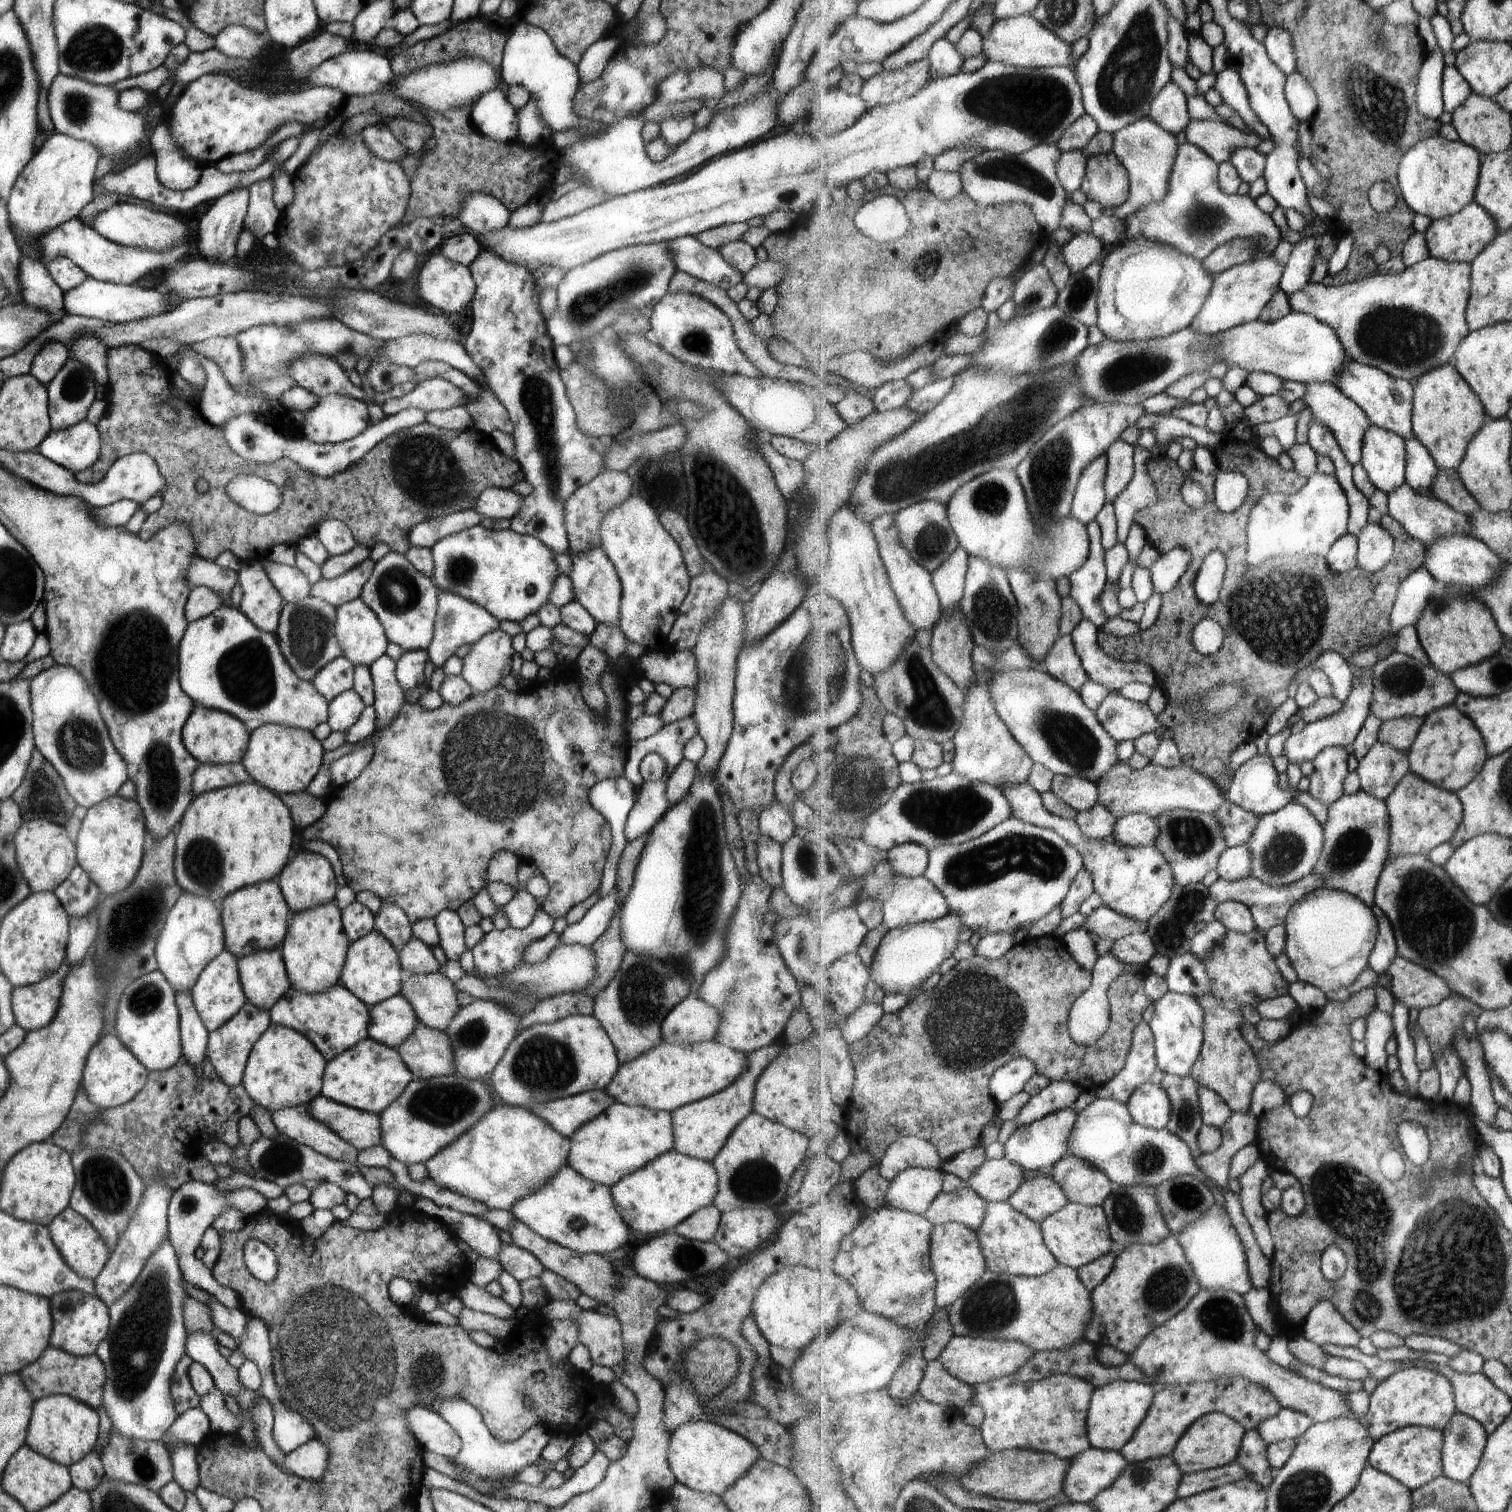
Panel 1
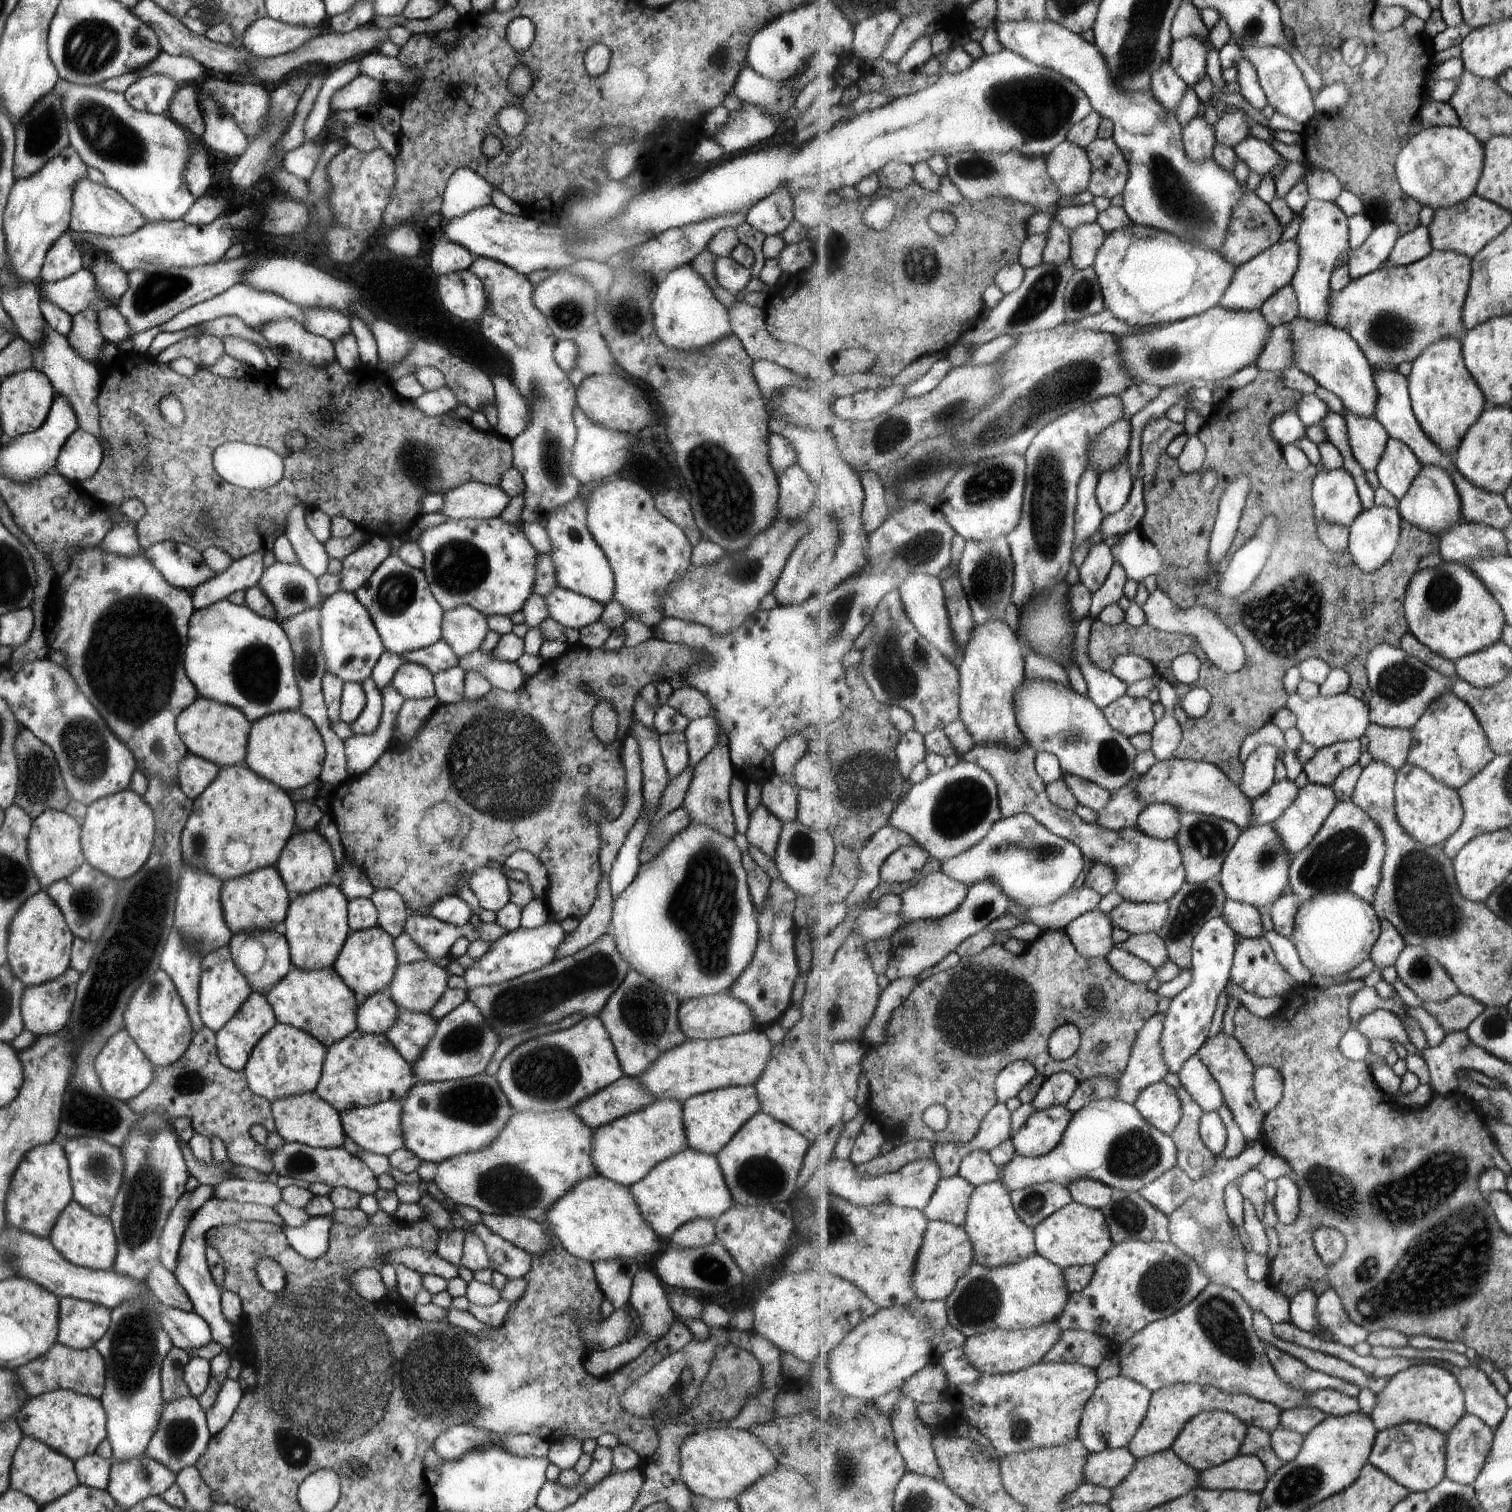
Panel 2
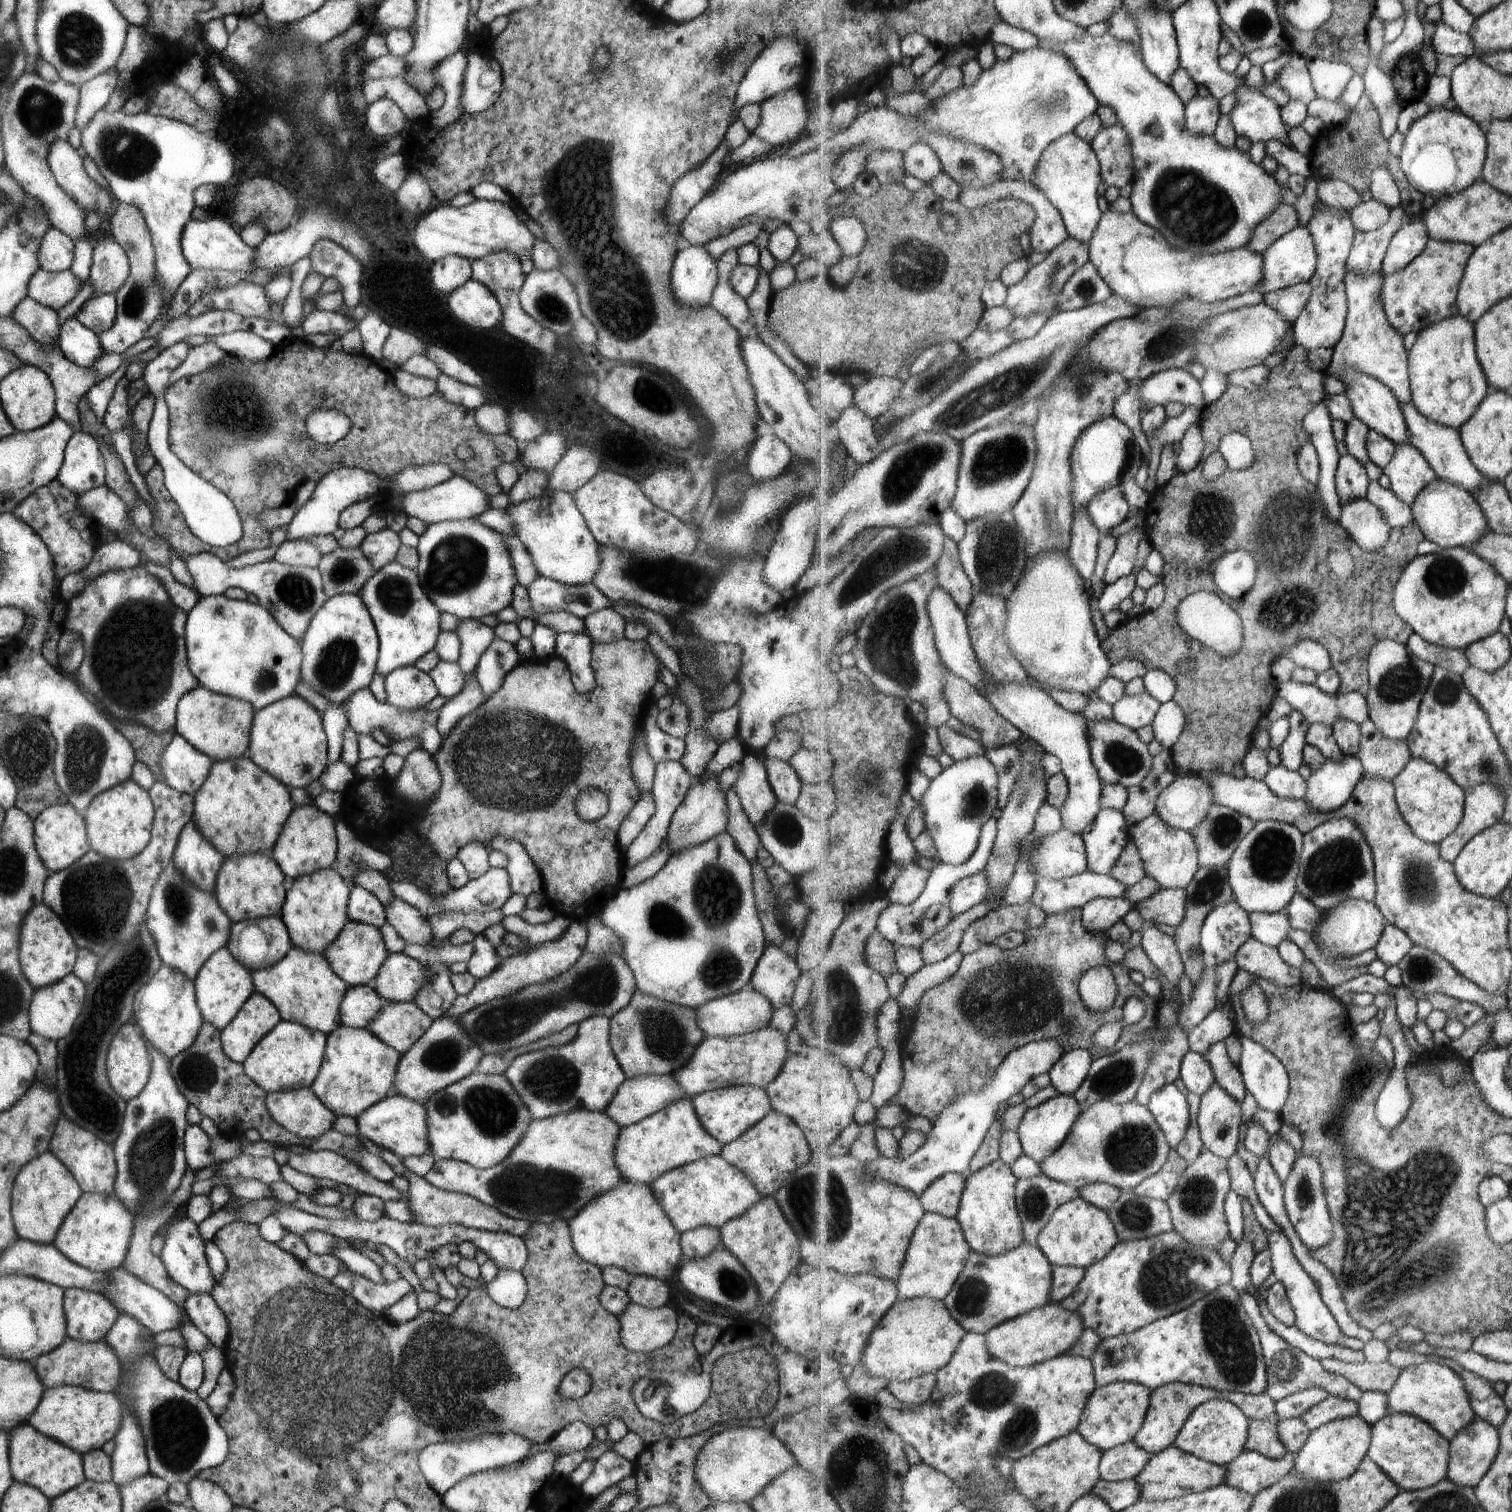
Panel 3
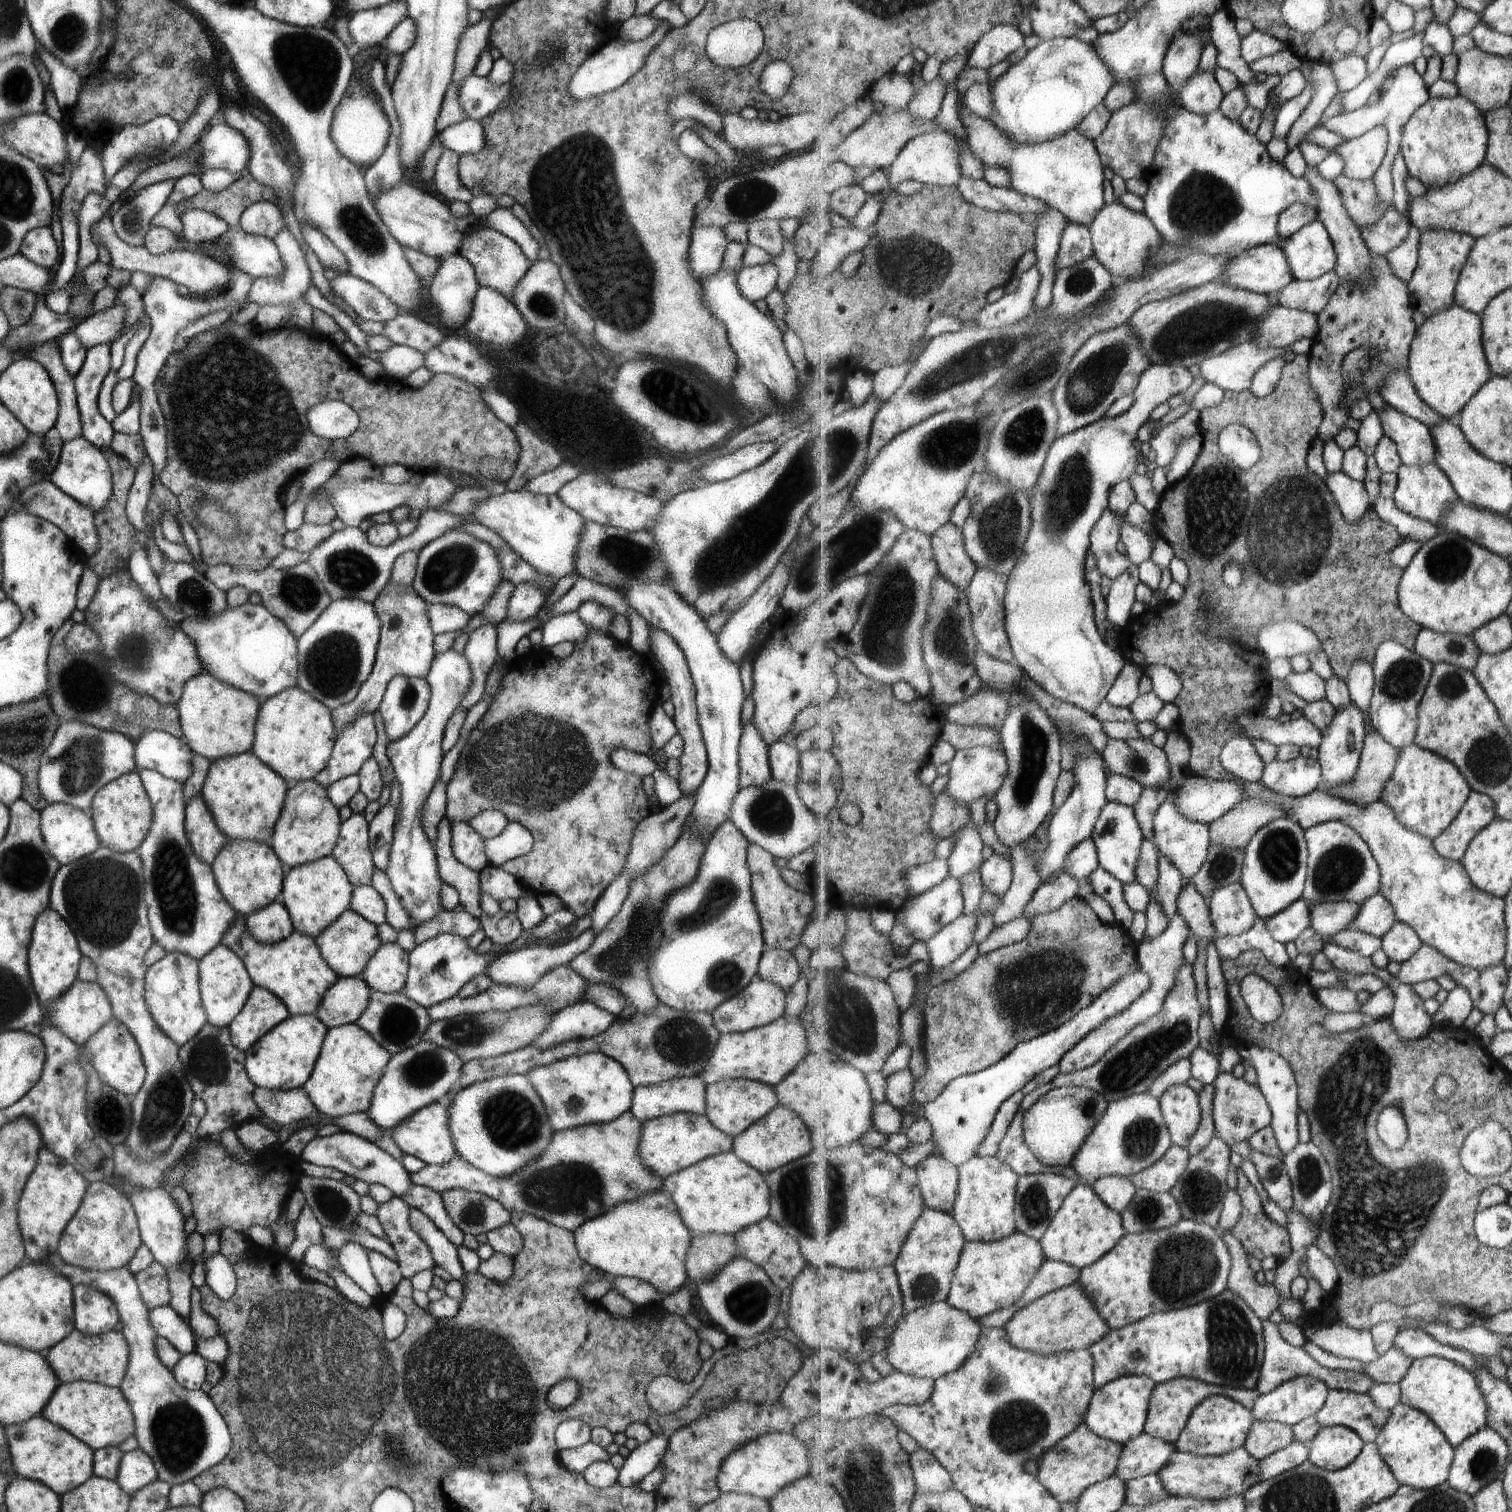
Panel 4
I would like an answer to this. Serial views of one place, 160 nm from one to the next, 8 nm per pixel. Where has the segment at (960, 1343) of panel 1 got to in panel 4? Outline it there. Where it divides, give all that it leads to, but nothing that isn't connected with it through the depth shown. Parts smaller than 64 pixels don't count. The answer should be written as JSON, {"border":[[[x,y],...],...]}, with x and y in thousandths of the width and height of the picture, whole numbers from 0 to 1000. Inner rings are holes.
{"border":[[[714,847],[700,852],[675,865],[666,874],[665,880],[669,889],[685,896],[721,893],[724,889],[731,886],[731,884],[735,880],[732,876],[732,872],[729,872],[724,861],[722,861],[722,858],[718,856]]]}

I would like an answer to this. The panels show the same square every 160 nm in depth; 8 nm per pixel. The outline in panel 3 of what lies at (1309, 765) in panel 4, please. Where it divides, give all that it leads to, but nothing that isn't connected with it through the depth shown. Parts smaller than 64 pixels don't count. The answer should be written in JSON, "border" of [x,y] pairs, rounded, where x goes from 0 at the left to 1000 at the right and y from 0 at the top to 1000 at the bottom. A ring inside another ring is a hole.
{"border":[[[849,505],[841,507],[836,517],[848,528],[858,530],[862,528],[865,523],[865,517],[862,516],[862,513],[860,511],[853,510]]]}

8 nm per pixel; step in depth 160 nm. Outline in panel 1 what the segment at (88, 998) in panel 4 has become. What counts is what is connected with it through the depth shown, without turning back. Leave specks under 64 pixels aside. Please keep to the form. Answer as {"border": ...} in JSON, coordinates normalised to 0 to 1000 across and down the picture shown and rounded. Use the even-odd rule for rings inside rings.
{"border":[[[42,635],[34,644],[27,648],[8,653],[7,665],[11,678],[20,682],[27,680],[34,675],[45,639]]]}

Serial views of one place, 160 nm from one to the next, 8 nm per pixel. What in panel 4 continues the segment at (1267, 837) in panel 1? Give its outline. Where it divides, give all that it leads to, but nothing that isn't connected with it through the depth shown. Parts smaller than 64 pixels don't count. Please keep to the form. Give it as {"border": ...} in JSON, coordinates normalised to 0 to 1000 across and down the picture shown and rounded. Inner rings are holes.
{"border":[[[894,464],[892,467],[890,467],[890,470],[884,471],[882,477],[878,483],[874,485],[874,492],[872,495],[872,504],[874,504],[875,511],[874,521],[886,521],[888,519],[891,519],[895,512],[897,511],[899,507],[899,502],[903,493],[903,488],[904,488],[904,482],[903,481],[903,475],[901,475],[900,468],[897,467]]]}

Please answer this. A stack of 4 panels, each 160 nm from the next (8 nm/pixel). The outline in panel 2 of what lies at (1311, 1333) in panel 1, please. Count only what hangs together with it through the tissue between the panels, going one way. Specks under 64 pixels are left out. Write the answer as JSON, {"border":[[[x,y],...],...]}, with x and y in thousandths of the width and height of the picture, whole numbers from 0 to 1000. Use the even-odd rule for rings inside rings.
{"border":[[[882,852],[877,853],[872,857],[871,870],[874,873],[874,877],[879,881],[874,881],[880,884],[884,888],[890,891],[896,891],[905,887],[906,882],[899,876],[897,876],[892,870],[888,862],[887,858]]]}

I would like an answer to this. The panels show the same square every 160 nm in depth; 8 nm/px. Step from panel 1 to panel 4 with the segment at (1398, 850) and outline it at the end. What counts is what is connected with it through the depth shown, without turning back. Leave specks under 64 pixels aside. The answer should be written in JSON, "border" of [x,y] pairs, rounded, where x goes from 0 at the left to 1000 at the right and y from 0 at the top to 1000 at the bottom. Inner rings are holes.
{"border":[[[935,492],[925,497],[922,513],[917,517],[914,529],[923,537],[924,542],[929,548],[948,556],[960,547],[970,534],[973,524],[973,520],[964,505],[950,497]]]}

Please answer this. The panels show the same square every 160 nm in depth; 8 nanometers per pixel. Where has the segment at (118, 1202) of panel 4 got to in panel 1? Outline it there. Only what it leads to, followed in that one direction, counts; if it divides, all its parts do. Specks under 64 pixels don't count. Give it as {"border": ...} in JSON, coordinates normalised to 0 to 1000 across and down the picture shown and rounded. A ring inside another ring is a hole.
{"border":[[[44,798],[34,806],[31,812],[36,825],[48,841],[57,846],[62,846],[65,843],[73,827],[58,806]]]}

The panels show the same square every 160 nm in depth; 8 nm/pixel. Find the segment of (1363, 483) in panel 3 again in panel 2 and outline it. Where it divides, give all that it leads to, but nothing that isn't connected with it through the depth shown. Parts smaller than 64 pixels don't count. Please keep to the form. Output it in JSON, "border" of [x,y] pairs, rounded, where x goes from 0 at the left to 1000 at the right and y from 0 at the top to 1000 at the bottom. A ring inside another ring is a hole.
{"border":[[[874,307],[872,308],[868,320],[868,333],[870,348],[879,345],[894,350],[897,341],[902,339],[899,323],[894,312],[890,310],[878,311]]]}

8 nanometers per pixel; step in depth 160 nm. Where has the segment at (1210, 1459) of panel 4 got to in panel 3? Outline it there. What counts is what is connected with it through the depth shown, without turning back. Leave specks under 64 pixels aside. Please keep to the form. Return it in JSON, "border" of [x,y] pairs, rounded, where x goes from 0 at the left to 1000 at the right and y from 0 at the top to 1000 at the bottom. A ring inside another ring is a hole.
{"border":[[[776,956],[769,960],[762,962],[761,968],[751,979],[754,981],[754,992],[760,993],[777,992],[794,987],[808,982],[810,978],[811,970],[801,968]]]}

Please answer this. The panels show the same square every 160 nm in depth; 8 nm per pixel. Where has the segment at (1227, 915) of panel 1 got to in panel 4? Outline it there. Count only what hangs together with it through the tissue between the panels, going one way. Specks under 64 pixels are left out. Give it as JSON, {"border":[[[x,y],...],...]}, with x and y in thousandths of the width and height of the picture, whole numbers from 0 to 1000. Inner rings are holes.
{"border":[[[862,595],[858,595],[851,602],[846,603],[839,608],[837,608],[836,610],[841,620],[851,626],[856,624],[858,620],[860,619],[860,616],[864,616],[866,614],[868,614],[867,601]]]}

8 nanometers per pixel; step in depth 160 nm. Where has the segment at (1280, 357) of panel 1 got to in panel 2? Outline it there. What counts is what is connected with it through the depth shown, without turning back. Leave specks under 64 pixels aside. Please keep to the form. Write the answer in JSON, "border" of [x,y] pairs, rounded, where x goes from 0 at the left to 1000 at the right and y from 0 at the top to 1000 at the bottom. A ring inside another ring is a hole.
{"border":[[[859,210],[853,214],[856,243],[863,246],[866,250],[868,250],[874,257],[884,261],[890,270],[895,274],[909,278],[912,265],[909,245],[901,235],[897,225],[892,220],[880,214],[871,214]]]}

